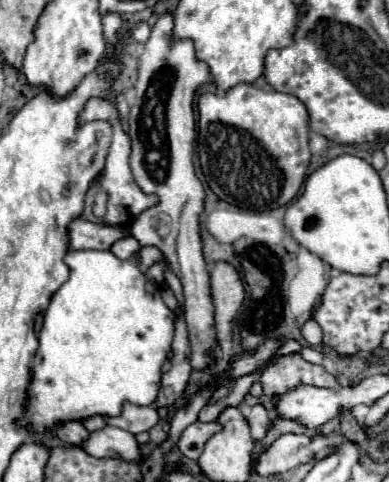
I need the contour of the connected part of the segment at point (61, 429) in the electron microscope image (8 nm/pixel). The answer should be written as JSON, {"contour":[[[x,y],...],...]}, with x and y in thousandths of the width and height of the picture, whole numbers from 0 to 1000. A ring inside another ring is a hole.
{"contour":[[[183,871],[183,876],[167,876],[167,880],[152,880],[141,888],[141,900],[167,917],[167,921],[193,921],[193,925],[208,925],[208,917],[229,905],[229,896],[219,892],[219,884],[198,871]]]}

